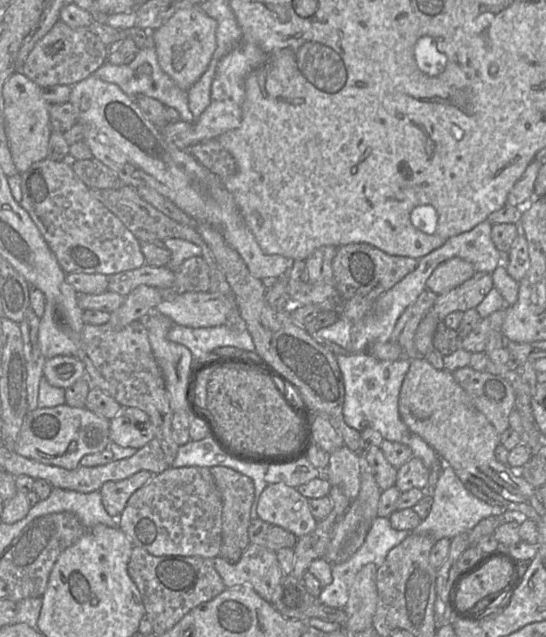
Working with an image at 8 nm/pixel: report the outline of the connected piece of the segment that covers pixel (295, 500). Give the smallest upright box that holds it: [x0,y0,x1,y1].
[257,483,317,538]

